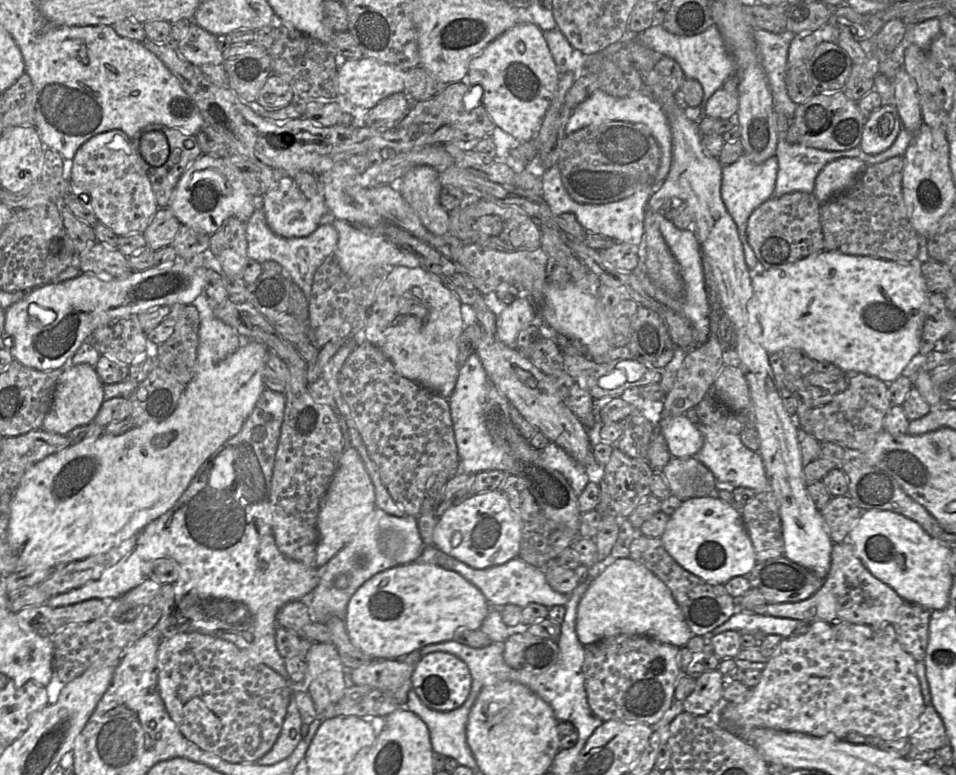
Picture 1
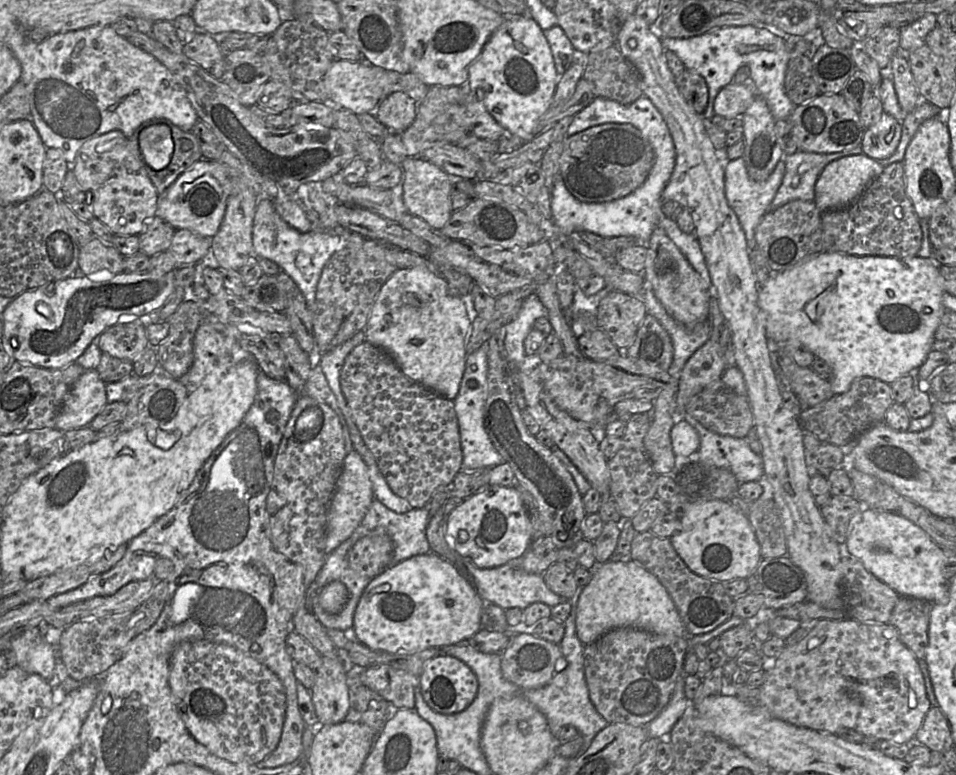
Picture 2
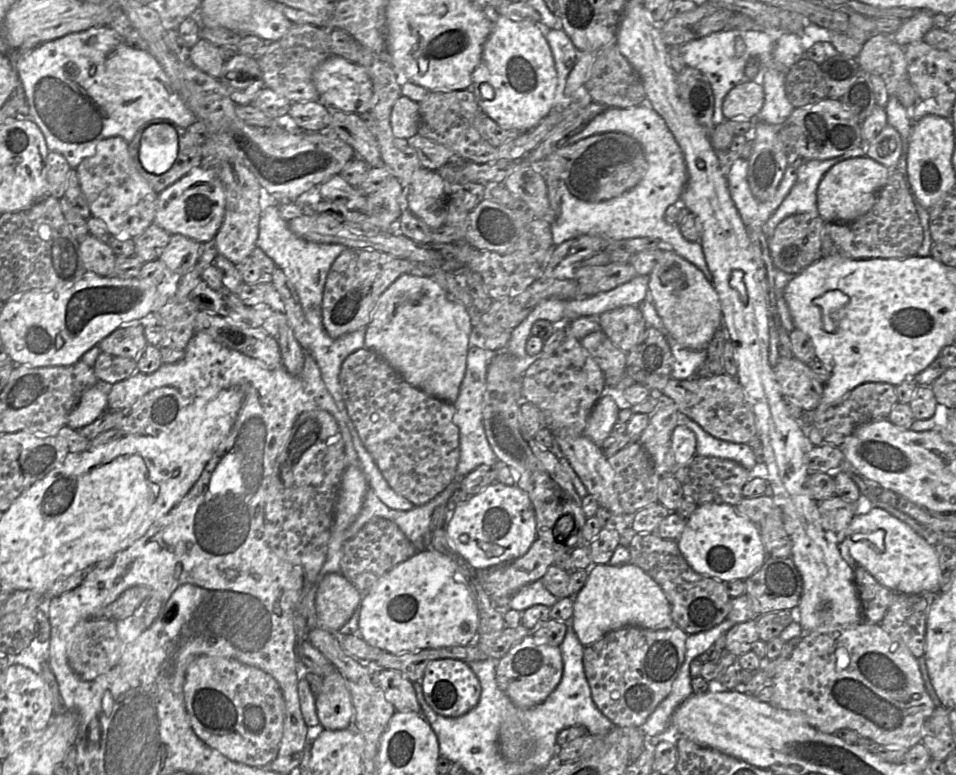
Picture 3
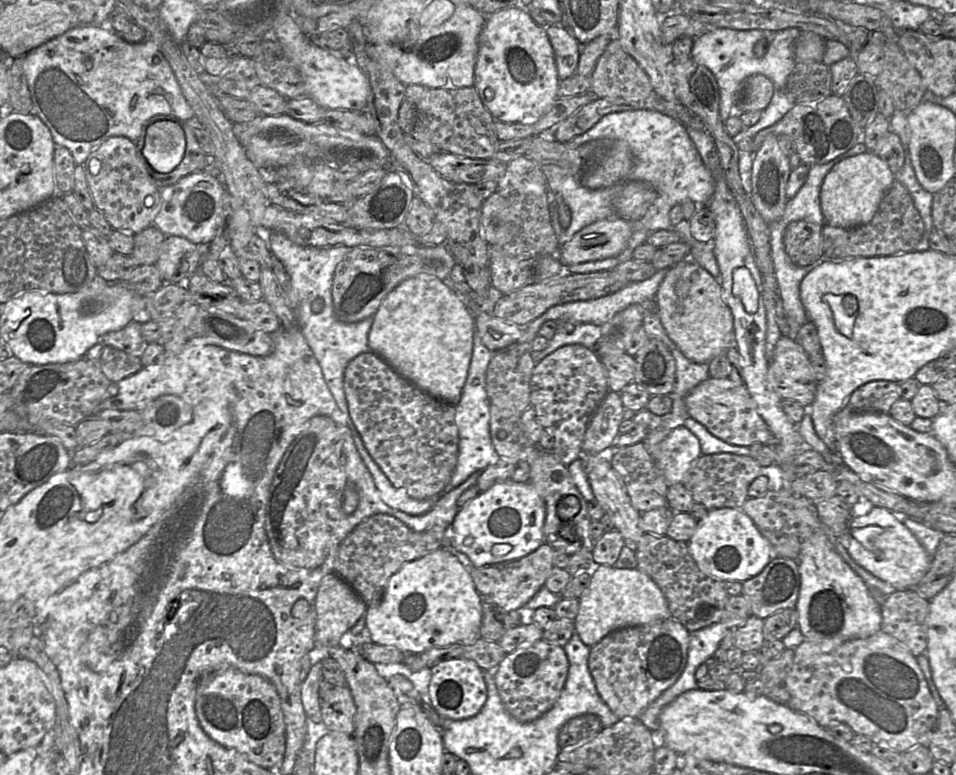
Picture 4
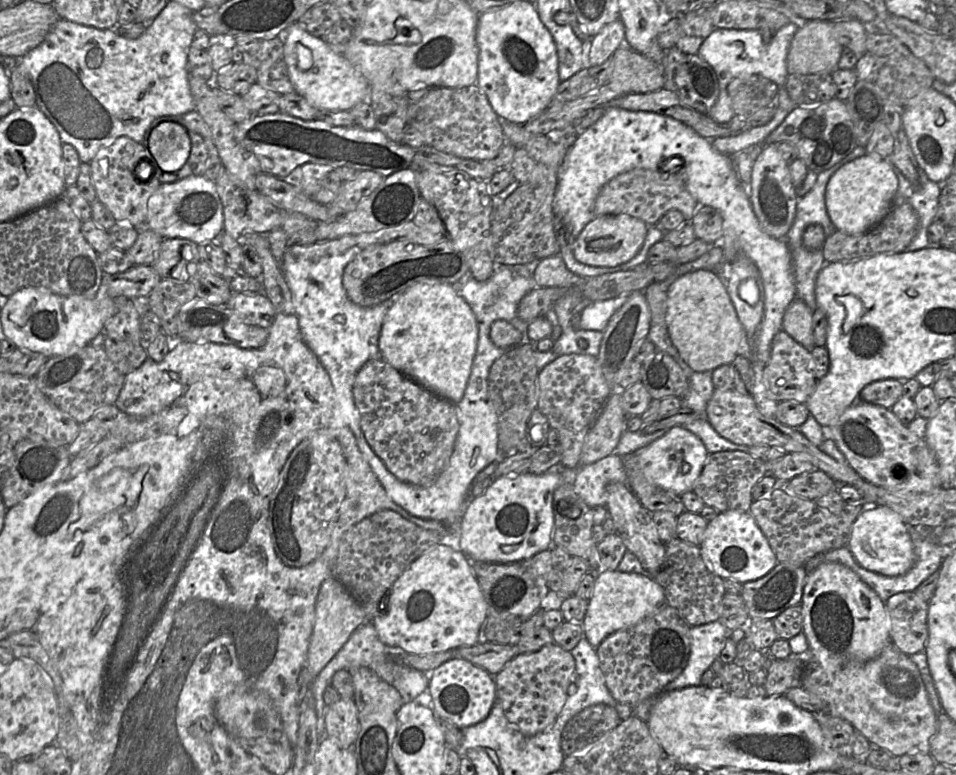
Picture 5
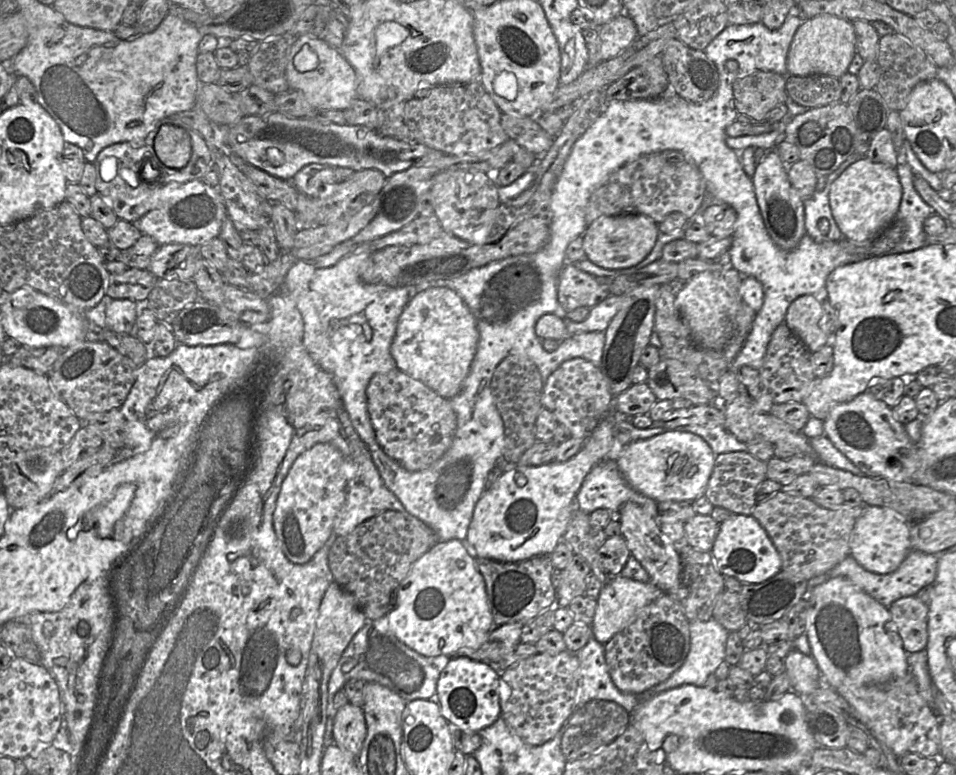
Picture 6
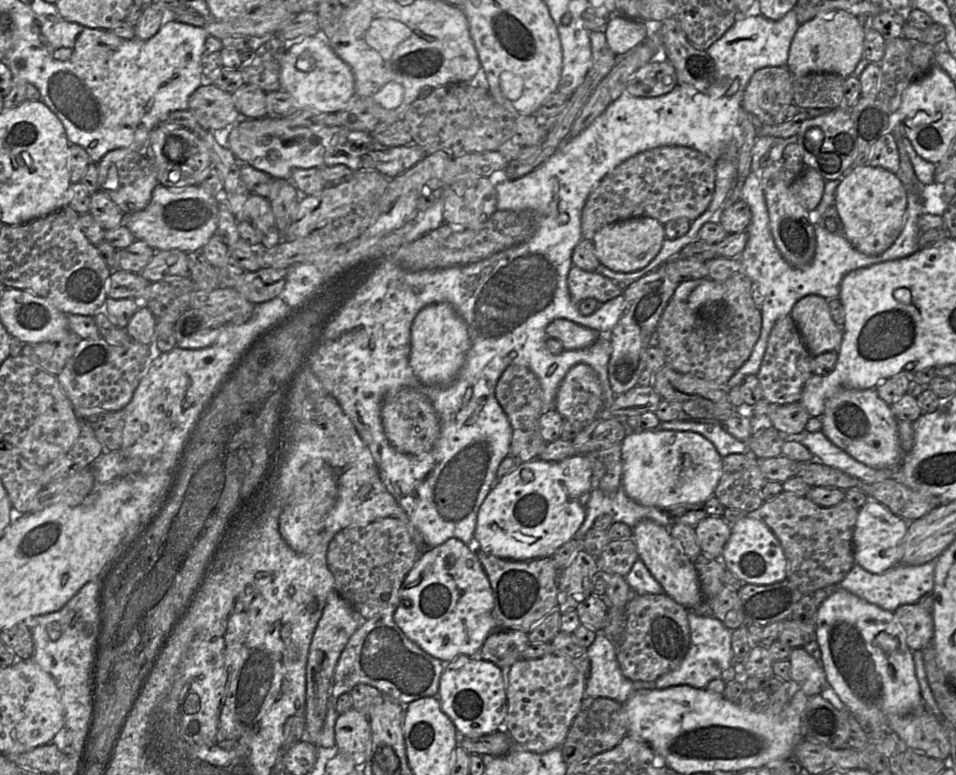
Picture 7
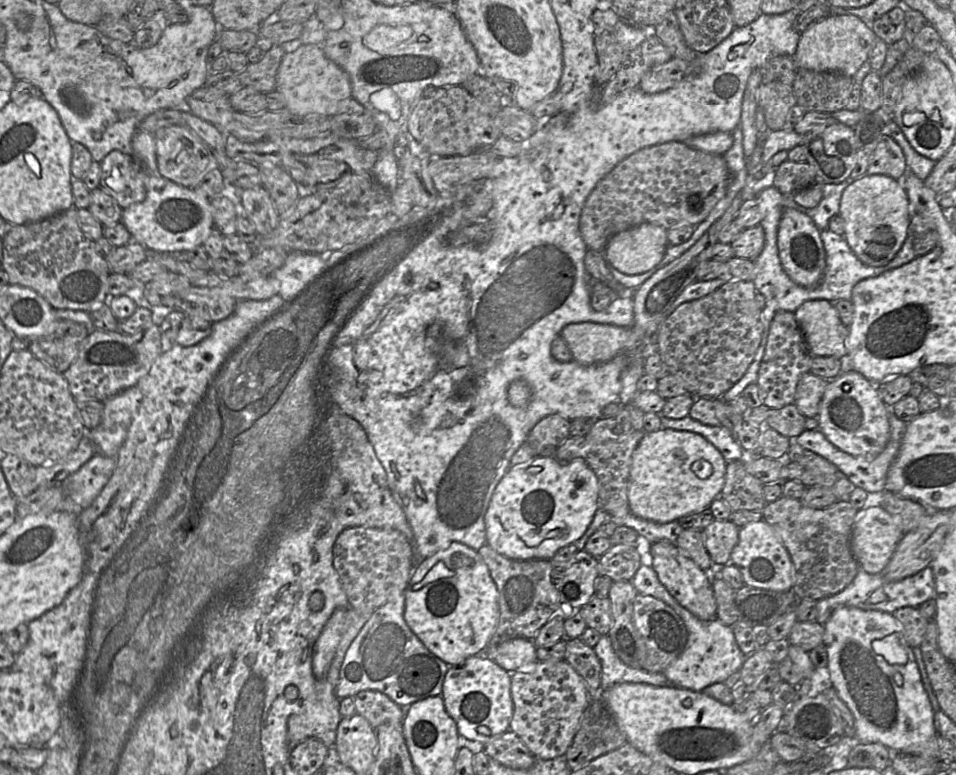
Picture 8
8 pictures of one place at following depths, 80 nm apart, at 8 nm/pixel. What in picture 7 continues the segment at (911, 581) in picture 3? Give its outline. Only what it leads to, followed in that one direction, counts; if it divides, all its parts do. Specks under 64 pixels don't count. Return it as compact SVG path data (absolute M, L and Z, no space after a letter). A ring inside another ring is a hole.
M867 497L867 502L860 507L853 530L852 545L855 563L870 573L883 573L897 564L901 564L904 539L907 533L908 521L893 514L886 506Z

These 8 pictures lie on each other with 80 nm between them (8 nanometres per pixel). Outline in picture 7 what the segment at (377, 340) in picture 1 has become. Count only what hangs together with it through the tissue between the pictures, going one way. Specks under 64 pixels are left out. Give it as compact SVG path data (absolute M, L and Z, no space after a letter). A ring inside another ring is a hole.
M434 303L423 308L413 321L410 366L421 383L448 386L457 378L470 346L470 336L464 319L450 304Z

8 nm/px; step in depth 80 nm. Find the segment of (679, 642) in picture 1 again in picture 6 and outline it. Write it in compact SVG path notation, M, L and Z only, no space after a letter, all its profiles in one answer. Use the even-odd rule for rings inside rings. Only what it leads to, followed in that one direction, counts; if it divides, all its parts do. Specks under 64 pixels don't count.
M621 575L614 576L607 584L603 584L596 600L596 610L591 624L592 637L604 645L663 593L652 582L639 582Z

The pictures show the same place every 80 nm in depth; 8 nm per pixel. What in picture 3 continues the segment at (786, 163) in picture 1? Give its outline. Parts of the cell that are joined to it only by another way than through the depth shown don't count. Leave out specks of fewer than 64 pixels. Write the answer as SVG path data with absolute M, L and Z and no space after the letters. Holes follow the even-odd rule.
M862 139L860 145L844 155L827 160L805 160L797 168L797 180L781 205L770 216L763 231L769 239L776 227L788 216L818 212L817 189L826 172L835 164L867 153L869 142Z

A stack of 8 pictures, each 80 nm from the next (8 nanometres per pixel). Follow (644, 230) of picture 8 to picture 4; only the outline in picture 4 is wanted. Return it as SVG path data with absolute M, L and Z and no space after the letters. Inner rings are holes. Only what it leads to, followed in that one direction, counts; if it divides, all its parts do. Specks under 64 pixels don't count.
M621 217L596 221L581 229L570 240L559 246L557 257L563 266L615 257L627 247L633 230L634 225Z

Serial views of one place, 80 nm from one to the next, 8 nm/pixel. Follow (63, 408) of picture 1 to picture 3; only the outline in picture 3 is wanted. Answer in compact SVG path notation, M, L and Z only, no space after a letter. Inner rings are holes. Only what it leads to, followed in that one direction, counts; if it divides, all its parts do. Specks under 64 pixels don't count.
M97 384L85 390L68 416L67 426L80 430L108 409L108 395Z

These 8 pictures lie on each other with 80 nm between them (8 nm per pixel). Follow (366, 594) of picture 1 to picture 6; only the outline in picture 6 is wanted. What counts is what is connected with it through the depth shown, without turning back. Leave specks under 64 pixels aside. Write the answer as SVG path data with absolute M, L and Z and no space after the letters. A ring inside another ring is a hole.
M452 539L437 542L412 565L397 588L393 608L386 616L389 629L401 642L427 658L452 658L462 649L478 649L482 646L494 624L485 582L474 559L468 554L464 541Z

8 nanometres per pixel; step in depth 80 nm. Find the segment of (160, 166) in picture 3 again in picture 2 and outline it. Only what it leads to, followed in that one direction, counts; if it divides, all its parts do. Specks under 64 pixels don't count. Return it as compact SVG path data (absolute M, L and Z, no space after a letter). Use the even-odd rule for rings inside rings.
M154 124L144 128L139 136L139 147L145 163L160 171L168 166L174 150L170 127Z

